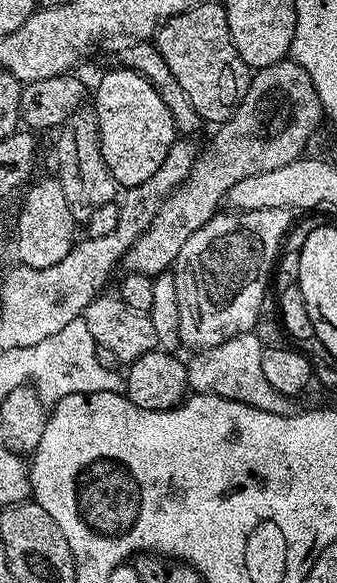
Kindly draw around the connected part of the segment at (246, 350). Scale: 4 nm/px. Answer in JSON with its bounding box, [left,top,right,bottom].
[186,332,293,416]

